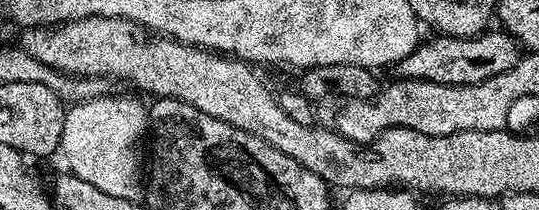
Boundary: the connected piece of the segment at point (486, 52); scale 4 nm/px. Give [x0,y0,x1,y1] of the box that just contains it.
[393,31,521,85]

